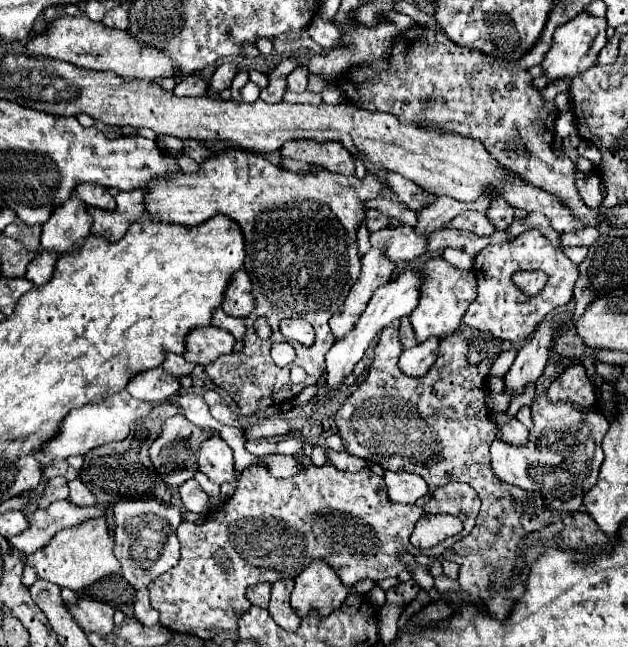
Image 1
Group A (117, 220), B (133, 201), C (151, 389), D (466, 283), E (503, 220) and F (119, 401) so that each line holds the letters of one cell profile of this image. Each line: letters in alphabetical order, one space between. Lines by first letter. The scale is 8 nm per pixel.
A B
C
D
E
F

